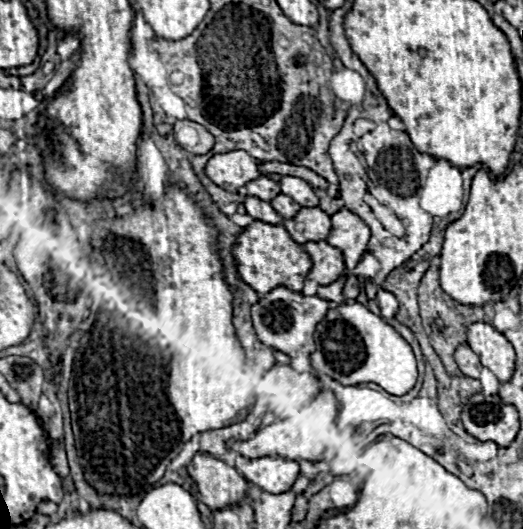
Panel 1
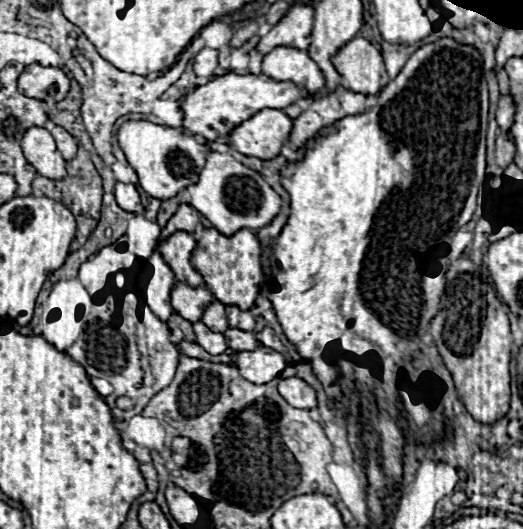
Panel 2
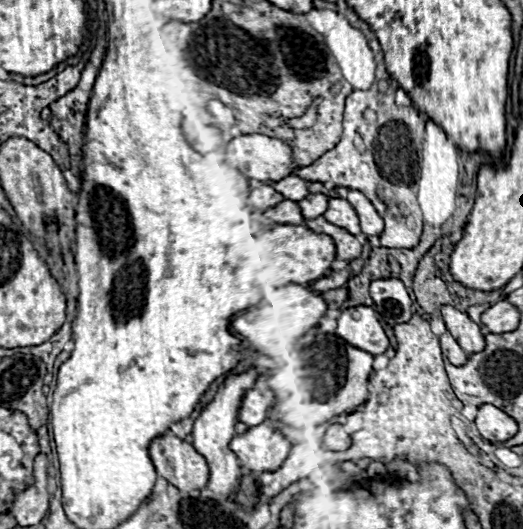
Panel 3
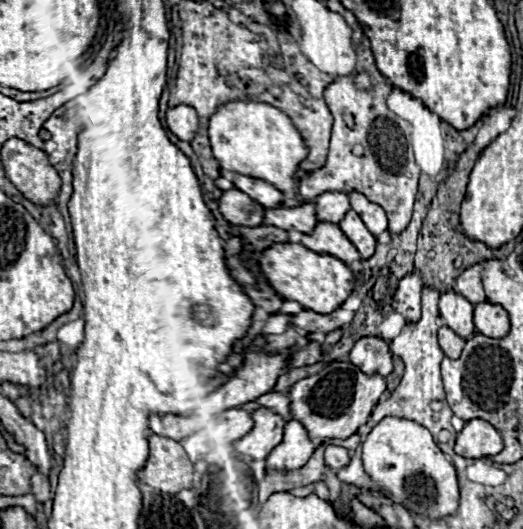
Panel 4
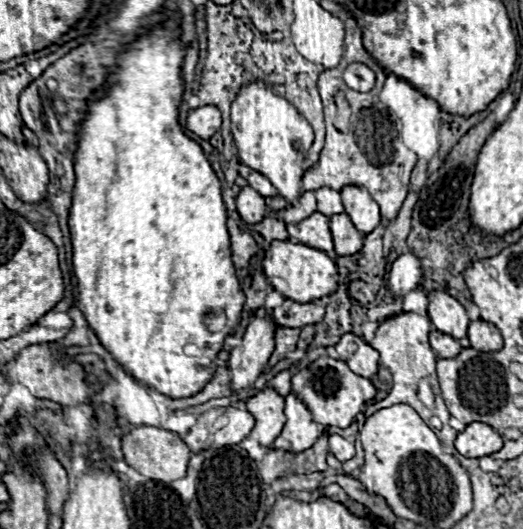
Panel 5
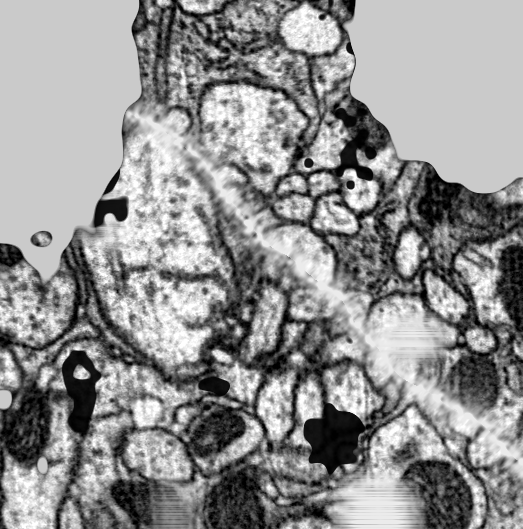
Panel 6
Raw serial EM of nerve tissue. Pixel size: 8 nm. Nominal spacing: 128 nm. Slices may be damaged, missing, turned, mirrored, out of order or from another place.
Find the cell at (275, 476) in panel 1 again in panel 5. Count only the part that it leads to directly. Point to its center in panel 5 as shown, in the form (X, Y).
(268, 408)

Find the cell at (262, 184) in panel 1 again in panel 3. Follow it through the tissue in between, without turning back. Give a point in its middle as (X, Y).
(264, 198)

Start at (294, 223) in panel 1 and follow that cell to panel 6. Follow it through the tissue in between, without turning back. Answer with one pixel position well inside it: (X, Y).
(332, 217)

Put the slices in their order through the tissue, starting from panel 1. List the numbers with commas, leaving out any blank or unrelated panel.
1, 2, 3, 4, 5, 6

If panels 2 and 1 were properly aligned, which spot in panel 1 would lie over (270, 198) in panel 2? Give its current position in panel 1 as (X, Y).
(254, 333)

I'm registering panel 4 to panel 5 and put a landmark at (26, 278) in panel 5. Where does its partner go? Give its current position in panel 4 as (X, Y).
(34, 276)

